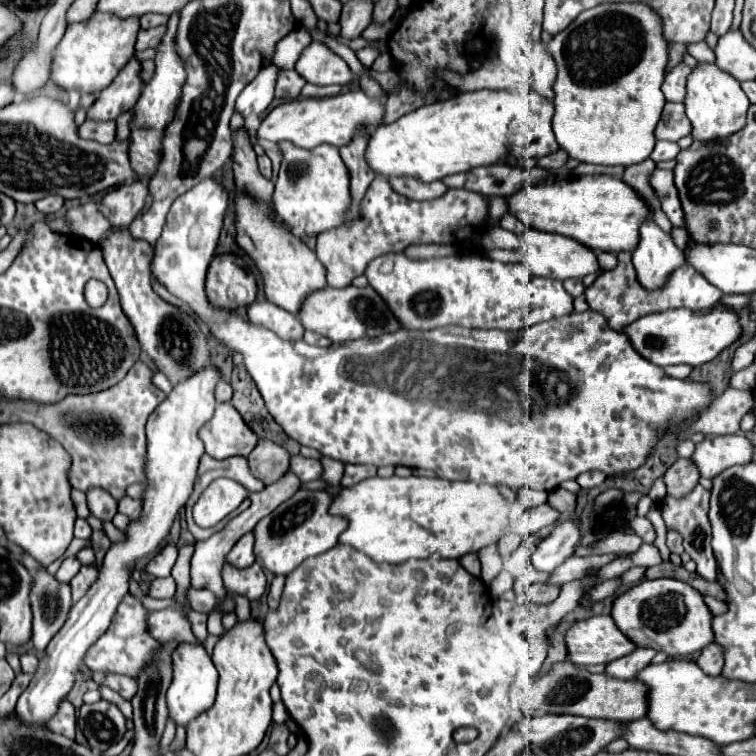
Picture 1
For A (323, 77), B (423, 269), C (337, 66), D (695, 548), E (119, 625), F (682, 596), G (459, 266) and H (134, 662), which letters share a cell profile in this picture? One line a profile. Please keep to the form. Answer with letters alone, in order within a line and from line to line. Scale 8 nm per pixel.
A C
B G
D
E H
F

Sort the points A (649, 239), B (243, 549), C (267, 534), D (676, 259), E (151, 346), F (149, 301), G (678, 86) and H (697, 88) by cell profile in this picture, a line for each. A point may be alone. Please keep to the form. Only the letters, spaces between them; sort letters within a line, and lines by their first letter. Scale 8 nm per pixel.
A D
B
C
E F
G
H

